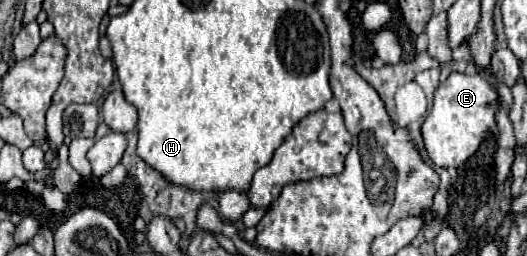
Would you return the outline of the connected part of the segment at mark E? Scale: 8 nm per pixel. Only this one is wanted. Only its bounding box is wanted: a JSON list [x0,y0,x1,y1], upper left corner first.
[421,72,501,168]

